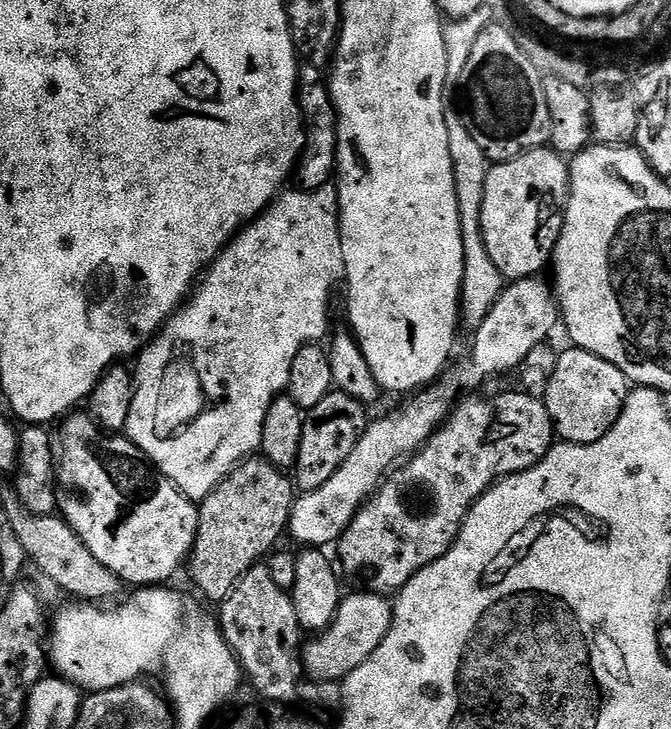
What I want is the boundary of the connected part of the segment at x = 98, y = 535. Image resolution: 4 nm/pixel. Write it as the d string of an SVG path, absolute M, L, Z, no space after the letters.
M84 410L73 411L63 424L60 436L58 432L58 455L54 460L59 515L82 540L86 550L125 585L160 586L168 582L192 555L194 538L198 534L199 507L160 471L154 470L144 451L127 435L106 434Z

